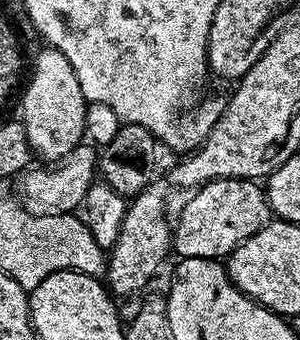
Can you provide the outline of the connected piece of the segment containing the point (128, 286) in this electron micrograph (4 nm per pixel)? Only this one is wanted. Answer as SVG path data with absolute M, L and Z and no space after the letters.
M158 182L128 201L123 218L123 230L119 230L115 246L107 252L104 279L114 297L126 298L144 293L144 288L152 282L153 275L160 270L161 263L171 256L171 212L169 216L168 210L165 209L165 199L168 196L168 186L164 182Z

